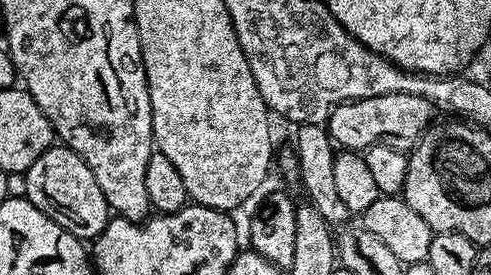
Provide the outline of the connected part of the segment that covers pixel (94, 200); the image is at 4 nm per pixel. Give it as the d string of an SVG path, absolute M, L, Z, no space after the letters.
M63 143L53 144L24 172L26 177L26 197L38 211L42 211L58 227L70 231L81 239L95 239L108 225L110 210L102 195L102 187L94 179L94 171L74 150Z

